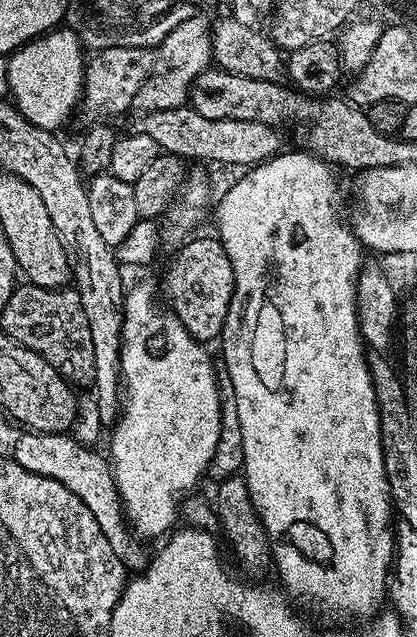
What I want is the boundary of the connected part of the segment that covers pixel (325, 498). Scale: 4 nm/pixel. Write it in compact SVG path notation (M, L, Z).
M284 150L273 156L271 160L265 160L249 167L245 171L248 173L237 184L230 185L225 190L224 197L221 200L219 197L215 201L214 216L216 212L216 229L214 229L214 232L219 239L220 245L226 250L226 254L230 258L230 266L234 270L234 294L230 298L230 310L226 314L224 328L220 331L218 345L220 344L221 350L224 351L224 368L228 371L228 380L232 383L233 394L236 395L236 416L240 419L240 448L244 451L244 471L242 471L242 476L247 480L250 498L253 499L257 514L260 516L262 526L265 527L266 534L268 535L272 549L272 564L275 571L280 571L281 582L279 581L279 583L286 589L289 597L295 598L297 596L308 608L329 608L330 611L341 612L344 616L369 616L369 618L372 618L385 607L386 593L390 588L390 573L394 568L394 504L392 494L388 490L388 479L386 478L384 451L380 441L380 419L378 418L378 406L376 405L376 395L372 385L372 371L368 368L369 357L367 355L364 356L366 344L361 339L359 314L357 312L356 283L362 267L362 259L360 260L362 245L357 240L356 233L350 230L349 225L345 221L343 224L338 217L332 216L336 212L336 180L332 177L332 172L334 173L333 165L328 164L325 160L321 160L318 156L312 155L307 150L299 151L287 152L287 150Z

